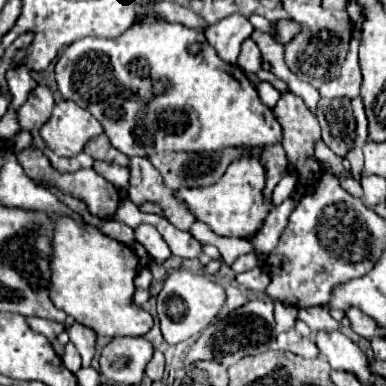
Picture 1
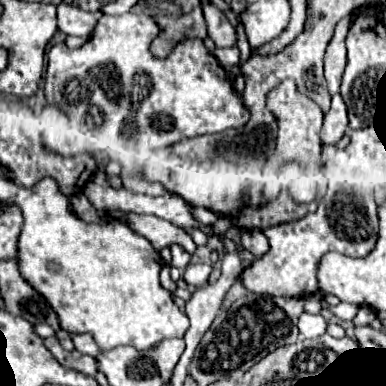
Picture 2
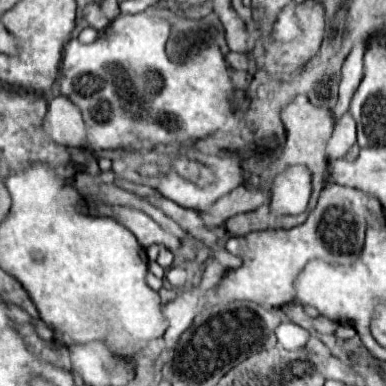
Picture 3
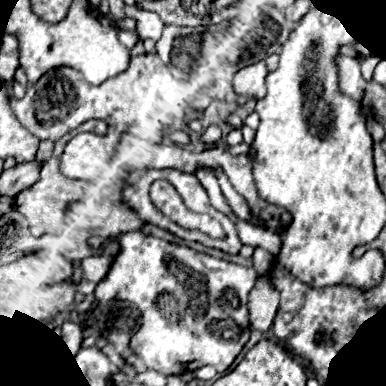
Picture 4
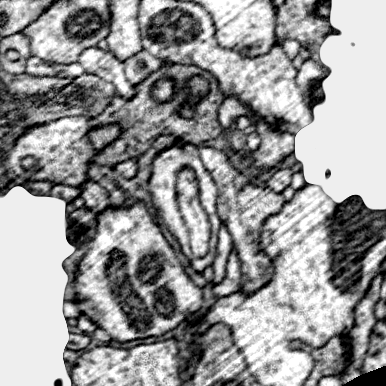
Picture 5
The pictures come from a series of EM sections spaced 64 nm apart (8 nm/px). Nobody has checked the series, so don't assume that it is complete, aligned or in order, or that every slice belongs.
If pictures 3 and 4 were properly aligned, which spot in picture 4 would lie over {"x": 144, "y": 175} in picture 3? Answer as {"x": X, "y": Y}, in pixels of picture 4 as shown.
{"x": 216, "y": 222}

